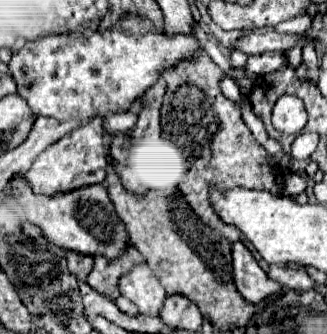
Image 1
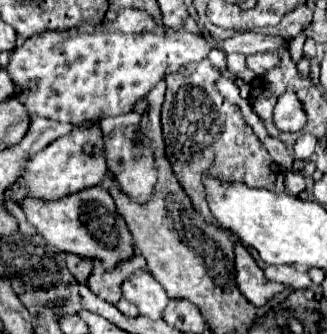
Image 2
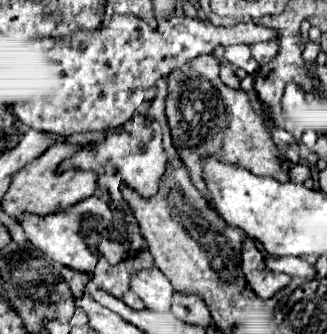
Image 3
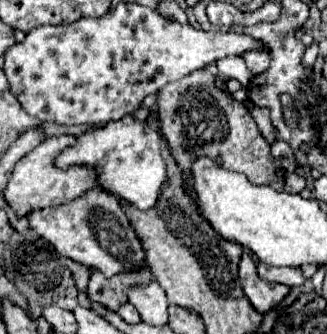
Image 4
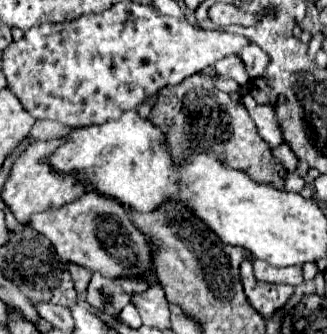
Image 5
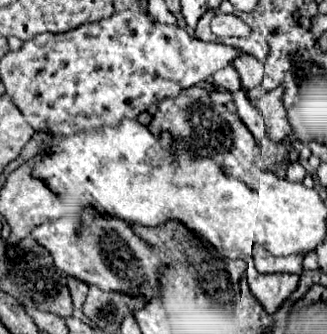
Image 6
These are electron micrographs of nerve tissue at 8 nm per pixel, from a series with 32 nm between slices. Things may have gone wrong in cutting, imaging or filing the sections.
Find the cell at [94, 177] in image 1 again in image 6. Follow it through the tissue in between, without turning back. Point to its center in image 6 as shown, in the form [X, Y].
[25, 203]

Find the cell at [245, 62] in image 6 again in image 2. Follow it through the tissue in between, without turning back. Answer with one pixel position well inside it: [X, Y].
[259, 64]

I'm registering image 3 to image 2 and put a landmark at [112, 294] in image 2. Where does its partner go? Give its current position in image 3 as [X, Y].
[117, 284]

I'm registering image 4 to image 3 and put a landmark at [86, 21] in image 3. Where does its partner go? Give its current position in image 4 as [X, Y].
[91, 11]

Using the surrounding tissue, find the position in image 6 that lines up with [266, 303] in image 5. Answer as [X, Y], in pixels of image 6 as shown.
[268, 292]

